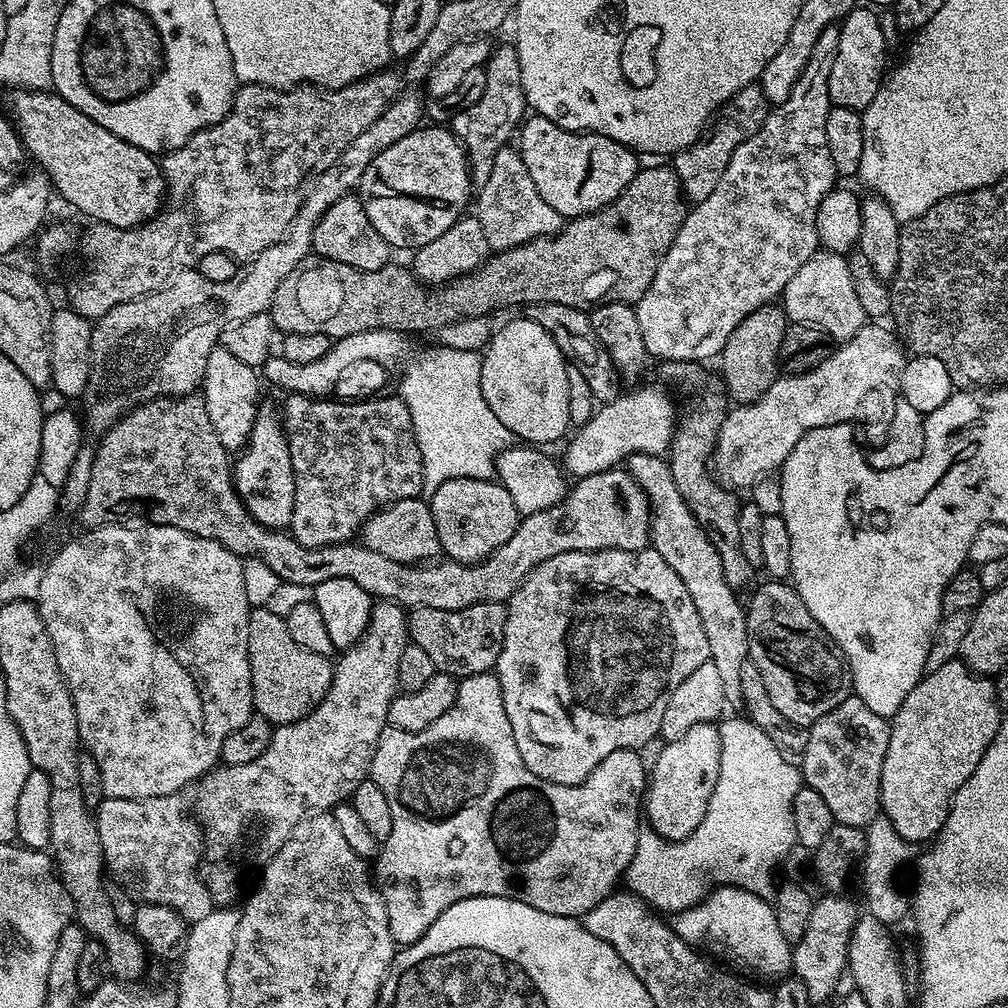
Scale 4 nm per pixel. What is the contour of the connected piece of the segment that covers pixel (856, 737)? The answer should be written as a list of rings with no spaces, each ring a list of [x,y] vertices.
[[[855,698],[844,700],[830,714],[822,714],[806,732],[806,754],[802,765],[805,785],[818,790],[830,806],[837,824],[865,829],[875,816],[881,815],[880,787],[882,762],[890,742],[890,724],[885,717],[874,714],[866,702]]]

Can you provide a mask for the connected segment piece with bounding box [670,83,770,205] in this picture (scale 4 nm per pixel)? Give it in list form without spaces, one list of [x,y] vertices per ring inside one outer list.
[[[759,83],[748,84],[716,109],[710,123],[690,147],[671,157],[670,167],[676,172],[680,189],[693,205],[700,204],[706,198],[710,198],[710,194],[714,194],[714,186],[718,186],[726,166],[730,166],[734,150],[738,150],[738,146],[746,142],[746,138],[758,134],[762,122],[766,122],[769,111],[770,105]]]

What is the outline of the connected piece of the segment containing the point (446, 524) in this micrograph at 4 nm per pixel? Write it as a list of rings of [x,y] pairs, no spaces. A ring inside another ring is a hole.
[[[450,478],[442,482],[430,499],[430,507],[434,514],[434,526],[438,526],[438,538],[443,555],[449,561],[460,564],[478,564],[494,554],[503,543],[510,541],[522,519],[518,506],[514,506],[514,498],[506,494],[506,490],[495,479],[475,480],[474,478]]]

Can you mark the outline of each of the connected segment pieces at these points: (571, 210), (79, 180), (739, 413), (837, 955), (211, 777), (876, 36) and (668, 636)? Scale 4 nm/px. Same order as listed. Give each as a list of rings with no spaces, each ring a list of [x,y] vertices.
[[[529,115],[518,129],[518,151],[538,194],[565,218],[584,216],[617,200],[640,171],[637,153],[597,132],[565,132],[545,116]]]
[[[16,90],[11,93],[12,96],[12,114],[10,120],[16,129],[16,133],[24,145],[25,153],[29,157],[32,156],[37,160],[39,171],[52,181],[52,187],[55,195],[60,196],[68,204],[73,204],[78,211],[84,216],[89,216],[89,221],[97,224],[109,224],[115,228],[138,228],[146,220],[151,220],[153,216],[159,213],[162,205],[166,200],[166,185],[164,182],[164,173],[160,171],[157,157],[151,152],[142,150],[138,146],[134,146],[125,140],[119,140],[114,134],[110,134],[110,130],[106,130],[102,126],[98,126],[98,122],[94,122],[94,118],[86,118],[86,114],[82,114],[82,110],[74,110],[74,106],[70,106],[68,102],[63,100],[61,96],[56,95],[52,90]]]
[[[876,322],[865,323],[864,328],[858,330],[858,334],[854,334],[854,338],[833,347],[831,353],[820,364],[816,364],[807,372],[777,375],[770,390],[766,390],[762,398],[749,404],[736,404],[733,412],[731,409],[725,415],[716,439],[714,472],[720,483],[736,490],[751,489],[760,477],[767,477],[780,469],[790,450],[794,450],[797,442],[813,430],[832,428],[835,424],[848,424],[851,420],[857,420],[868,428],[887,430],[894,416],[893,397],[900,390],[906,352],[897,333],[891,327],[888,329],[879,326],[881,325]]]
[[[824,894],[813,903],[810,910],[810,921],[807,923],[806,931],[802,938],[795,941],[792,950],[792,972],[793,975],[803,981],[808,988],[808,1001],[816,1006],[826,1001],[836,988],[836,980],[840,979],[845,966],[848,966],[849,946],[852,945],[852,930],[856,927],[858,911],[847,900],[844,894]]]
[[[381,600],[373,603],[372,613],[370,614],[370,622],[368,628],[362,634],[362,638],[352,648],[347,649],[343,653],[344,656],[339,661],[335,661],[332,669],[332,685],[327,694],[324,695],[324,701],[313,708],[307,715],[301,717],[300,720],[292,721],[289,724],[282,724],[272,729],[272,737],[270,738],[270,746],[266,746],[266,750],[262,750],[262,754],[258,754],[258,758],[254,758],[254,762],[246,762],[242,766],[230,766],[224,764],[217,766],[207,773],[199,781],[198,787],[201,788],[202,794],[197,798],[196,804],[194,800],[194,816],[201,824],[204,833],[204,855],[202,857],[202,875],[205,884],[208,885],[208,893],[212,895],[213,901],[220,906],[228,906],[232,901],[232,871],[235,868],[248,868],[252,864],[252,852],[256,852],[257,865],[263,866],[272,859],[274,854],[278,854],[278,850],[282,850],[285,842],[291,838],[292,833],[307,817],[313,814],[324,814],[336,807],[337,804],[347,801],[351,797],[352,792],[358,785],[366,779],[369,779],[372,770],[372,759],[374,758],[374,750],[378,746],[378,738],[382,734],[382,730],[388,724],[388,711],[390,710],[390,702],[398,695],[398,664],[401,661],[401,655],[404,649],[410,643],[408,638],[408,612],[403,607],[388,600]]]
[[[863,6],[853,8],[838,27],[838,58],[834,62],[834,70],[830,70],[828,93],[835,107],[863,110],[874,102],[874,94],[878,94],[880,85],[886,79],[884,59],[888,56],[888,40],[884,37],[879,18]]]
[[[651,546],[638,550],[637,552],[627,552],[622,549],[602,549],[597,552],[555,554],[549,560],[537,565],[521,581],[518,588],[514,590],[512,596],[506,601],[506,607],[508,609],[508,613],[506,614],[506,638],[502,638],[502,654],[498,654],[498,662],[496,663],[494,674],[502,686],[502,702],[506,706],[506,718],[510,718],[510,726],[514,734],[514,742],[518,746],[518,754],[522,754],[522,762],[526,762],[528,769],[534,774],[538,774],[538,778],[542,778],[546,782],[554,782],[555,784],[581,784],[592,773],[594,766],[598,766],[598,762],[602,762],[602,758],[614,754],[614,750],[622,750],[623,748],[640,750],[643,749],[643,744],[650,743],[654,738],[657,739],[660,736],[662,714],[666,714],[666,706],[670,706],[670,698],[674,694],[674,690],[678,690],[678,686],[682,686],[682,682],[686,682],[686,678],[690,678],[690,674],[694,674],[694,670],[698,670],[698,666],[709,663],[708,647],[706,646],[706,630],[702,630],[702,618],[698,618],[698,610],[694,610],[694,601],[690,598],[690,593],[687,592],[682,578],[678,578],[678,574],[674,574],[674,570],[670,570],[670,565],[667,564],[666,558],[662,558],[662,554],[655,552]]]

